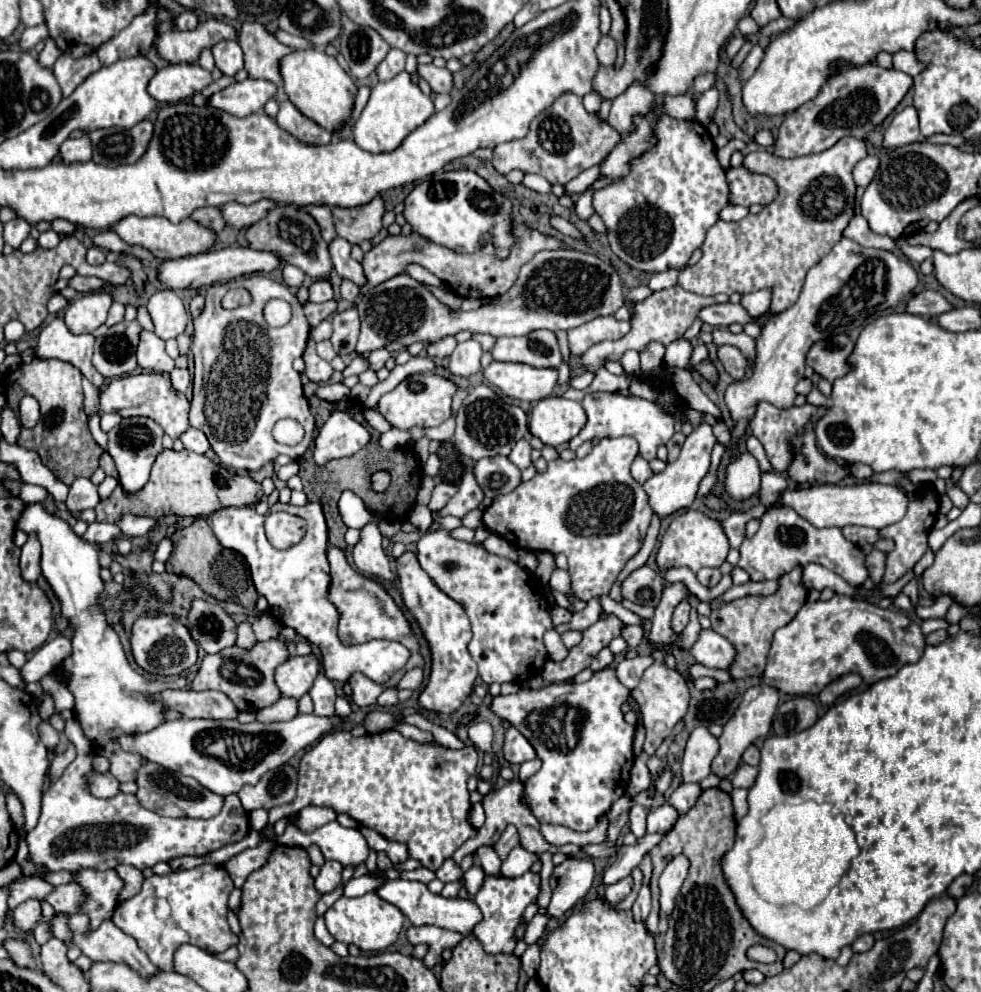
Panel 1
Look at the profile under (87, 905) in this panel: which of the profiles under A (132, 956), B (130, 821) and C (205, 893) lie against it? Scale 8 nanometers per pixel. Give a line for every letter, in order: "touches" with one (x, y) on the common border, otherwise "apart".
A: touches (88, 921)
B: touches (93, 867)
C: touches (115, 910)

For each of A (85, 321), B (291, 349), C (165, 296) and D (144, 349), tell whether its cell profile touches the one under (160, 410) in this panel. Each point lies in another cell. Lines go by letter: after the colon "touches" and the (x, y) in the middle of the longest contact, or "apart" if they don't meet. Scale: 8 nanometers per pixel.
A: apart
B: touches (189, 414)
C: apart
D: touches (156, 371)

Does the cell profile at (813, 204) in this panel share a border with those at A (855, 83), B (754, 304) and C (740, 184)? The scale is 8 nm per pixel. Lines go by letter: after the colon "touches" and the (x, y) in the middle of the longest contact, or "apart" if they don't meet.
A: touches (820, 151)
B: touches (762, 289)
C: touches (765, 175)

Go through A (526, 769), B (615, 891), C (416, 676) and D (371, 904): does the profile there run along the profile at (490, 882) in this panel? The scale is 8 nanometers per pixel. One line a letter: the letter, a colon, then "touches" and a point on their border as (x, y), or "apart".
A: apart
B: apart
C: apart
D: apart

